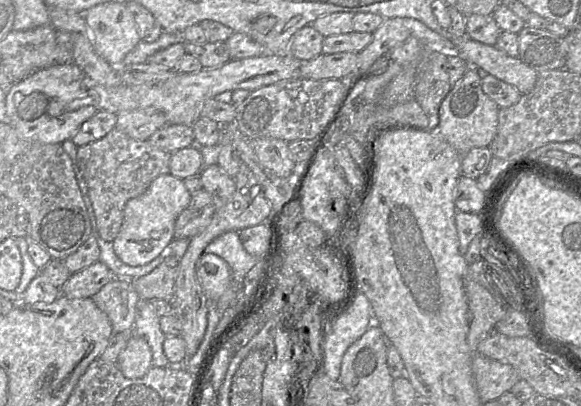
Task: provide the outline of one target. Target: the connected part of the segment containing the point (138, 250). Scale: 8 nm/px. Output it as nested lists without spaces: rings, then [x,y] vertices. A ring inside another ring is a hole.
[[[169,173],[155,178],[143,194],[127,202],[121,230],[113,241],[116,256],[123,263],[137,267],[165,254],[174,239],[176,219],[189,205],[190,200],[191,194],[183,180]]]

